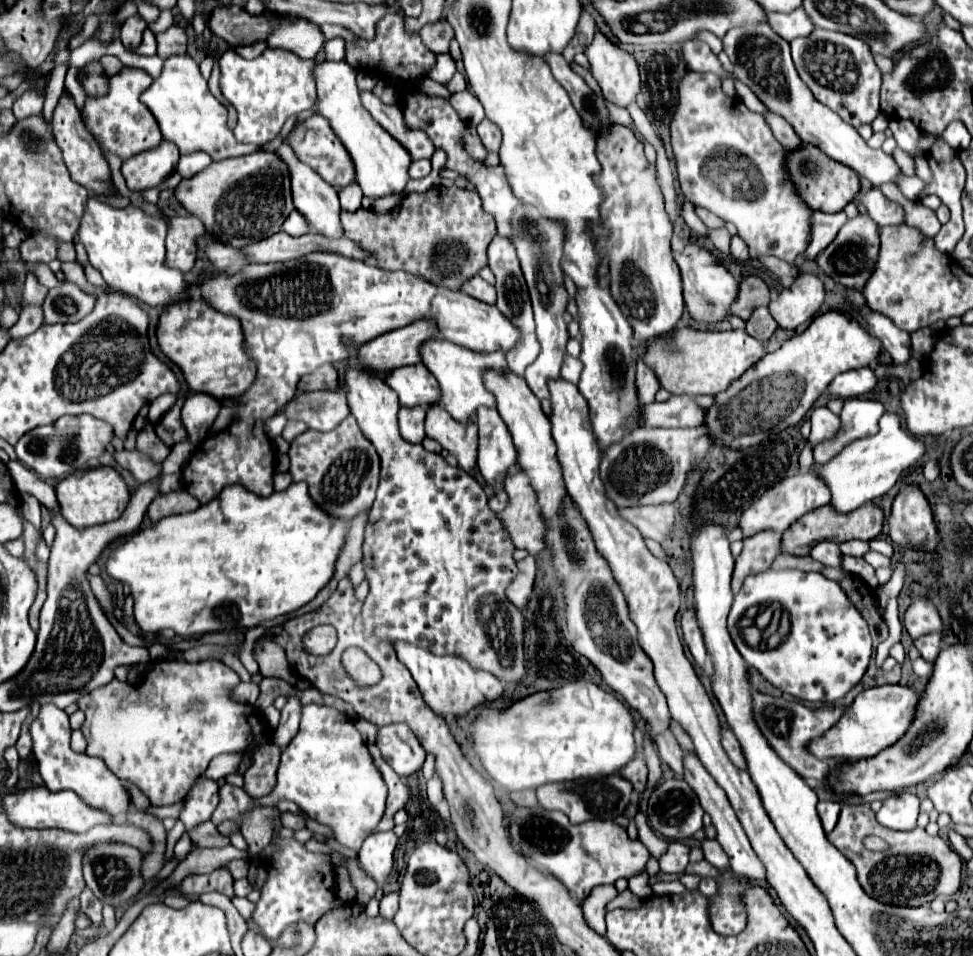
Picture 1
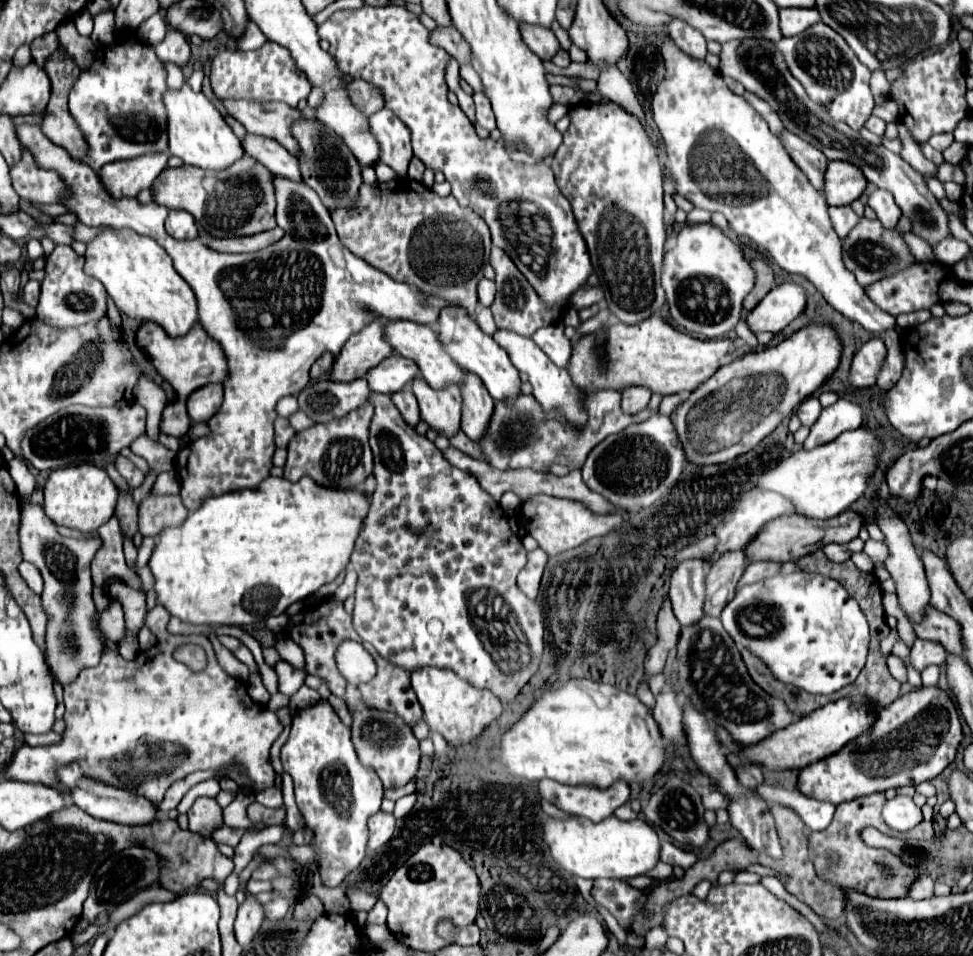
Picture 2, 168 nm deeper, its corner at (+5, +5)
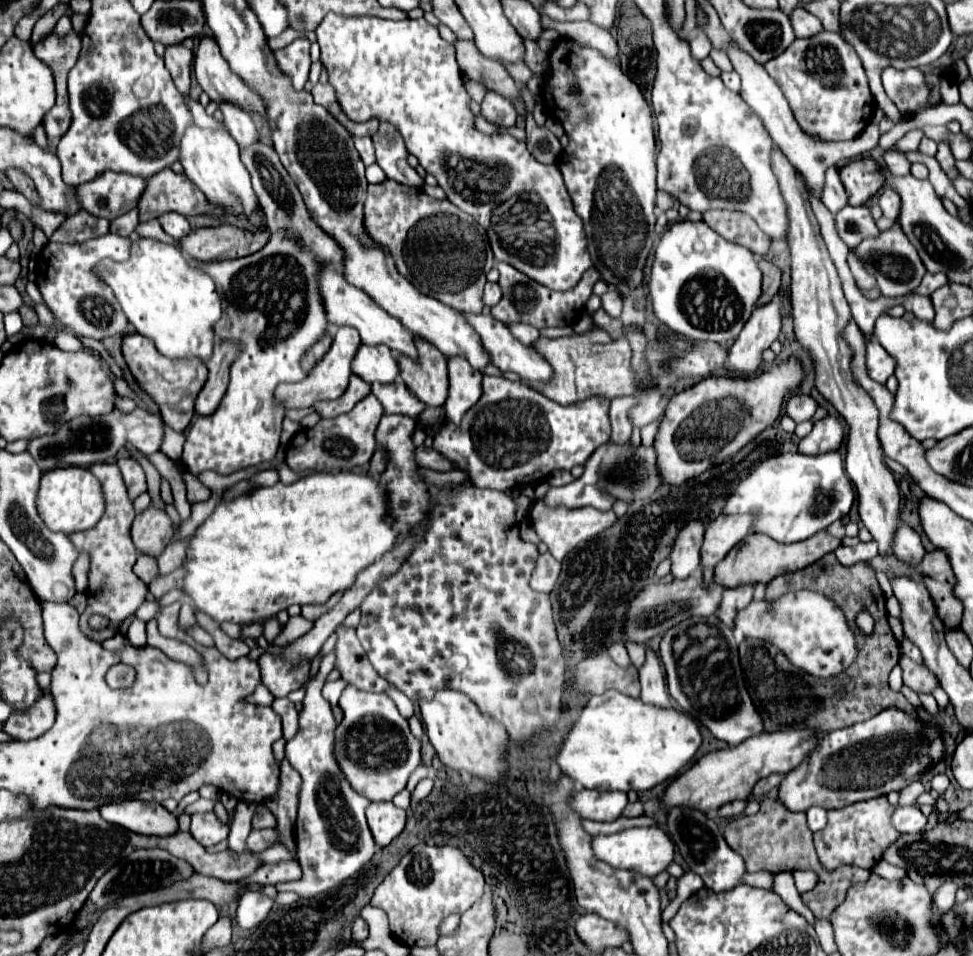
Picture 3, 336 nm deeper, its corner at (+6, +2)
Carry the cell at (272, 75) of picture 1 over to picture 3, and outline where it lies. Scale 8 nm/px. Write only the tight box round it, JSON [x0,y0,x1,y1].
[274,38,310,90]

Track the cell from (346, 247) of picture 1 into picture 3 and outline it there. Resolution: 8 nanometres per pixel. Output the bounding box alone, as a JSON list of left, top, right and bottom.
[182,224,270,260]

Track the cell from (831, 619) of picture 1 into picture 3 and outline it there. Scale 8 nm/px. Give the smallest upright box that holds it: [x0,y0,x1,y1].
[734,590,858,680]

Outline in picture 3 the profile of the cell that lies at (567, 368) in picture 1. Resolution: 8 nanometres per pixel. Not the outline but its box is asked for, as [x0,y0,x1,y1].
[510,324,540,346]

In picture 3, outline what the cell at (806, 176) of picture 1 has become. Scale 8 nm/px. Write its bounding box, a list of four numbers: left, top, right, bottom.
[840,160,884,206]

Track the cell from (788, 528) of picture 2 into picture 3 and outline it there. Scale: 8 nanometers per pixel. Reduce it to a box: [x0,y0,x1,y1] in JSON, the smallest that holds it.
[714,530,842,588]

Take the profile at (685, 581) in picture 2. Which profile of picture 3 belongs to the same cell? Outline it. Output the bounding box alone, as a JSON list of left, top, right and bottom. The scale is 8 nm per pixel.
[672,524,704,580]

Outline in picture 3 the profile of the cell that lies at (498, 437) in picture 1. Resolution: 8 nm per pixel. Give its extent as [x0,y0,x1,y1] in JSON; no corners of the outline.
[444,360,482,424]

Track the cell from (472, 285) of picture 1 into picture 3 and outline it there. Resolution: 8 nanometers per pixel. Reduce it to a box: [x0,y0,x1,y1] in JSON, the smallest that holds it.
[484,282,502,306]

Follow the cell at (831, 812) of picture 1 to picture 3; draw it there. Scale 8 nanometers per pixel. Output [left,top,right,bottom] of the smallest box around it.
[806,806,826,832]

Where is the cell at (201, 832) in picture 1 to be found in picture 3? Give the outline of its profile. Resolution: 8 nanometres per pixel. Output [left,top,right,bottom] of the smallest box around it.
[246,830,274,854]

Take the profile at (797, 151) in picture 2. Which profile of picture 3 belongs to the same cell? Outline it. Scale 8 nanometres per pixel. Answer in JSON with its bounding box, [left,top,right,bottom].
[822,166,848,214]

